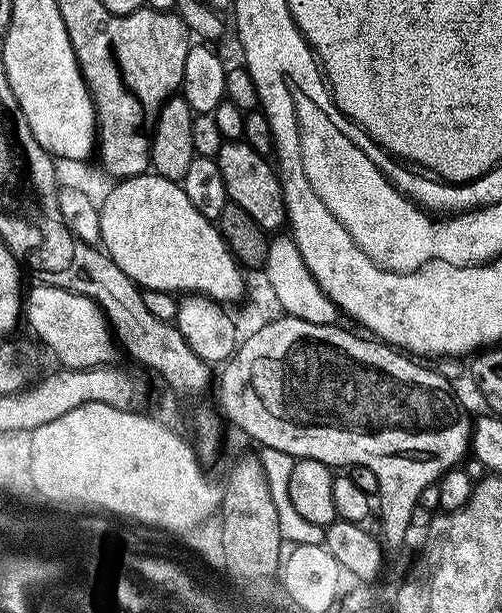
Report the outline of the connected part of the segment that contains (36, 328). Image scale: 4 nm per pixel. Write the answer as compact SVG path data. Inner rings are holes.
M38 284L25 294L25 322L31 325L31 330L60 358L62 365L68 370L88 370L90 366L102 366L110 363L117 351L116 343L107 319L102 310L92 298L74 294L72 290L57 288L46 284Z

